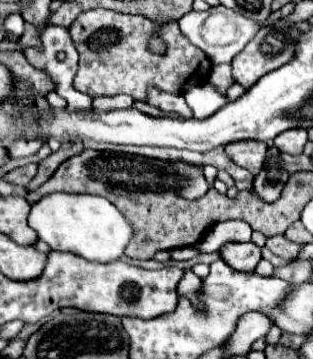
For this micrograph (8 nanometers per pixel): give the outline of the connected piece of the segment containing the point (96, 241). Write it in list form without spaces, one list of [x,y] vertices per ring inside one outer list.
[[[55,192],[43,196],[31,206],[29,226],[39,234],[51,250],[73,252],[89,262],[119,260],[133,238],[133,224],[107,198],[91,194]]]

